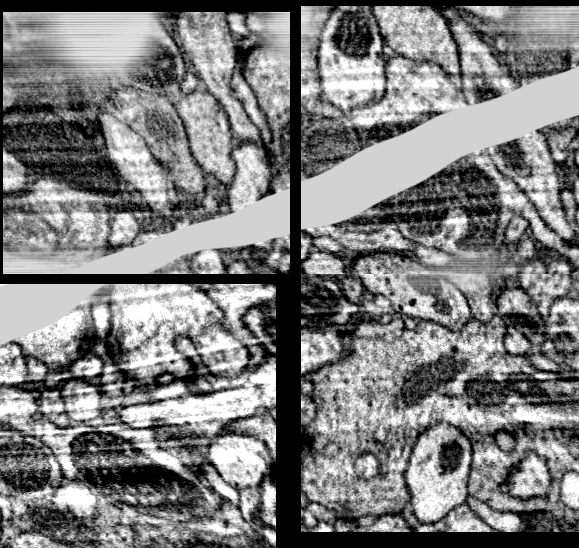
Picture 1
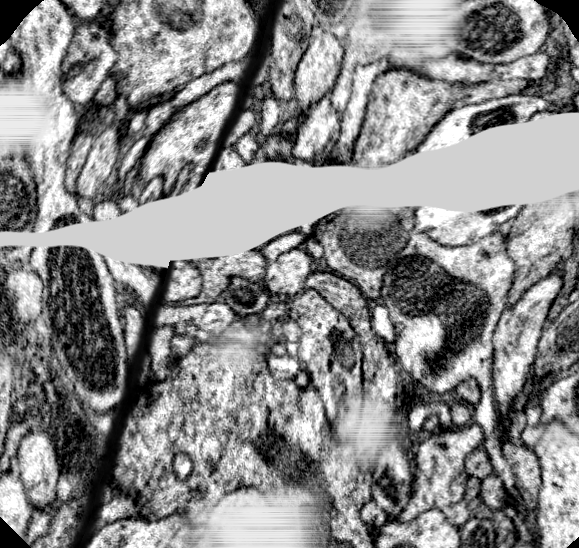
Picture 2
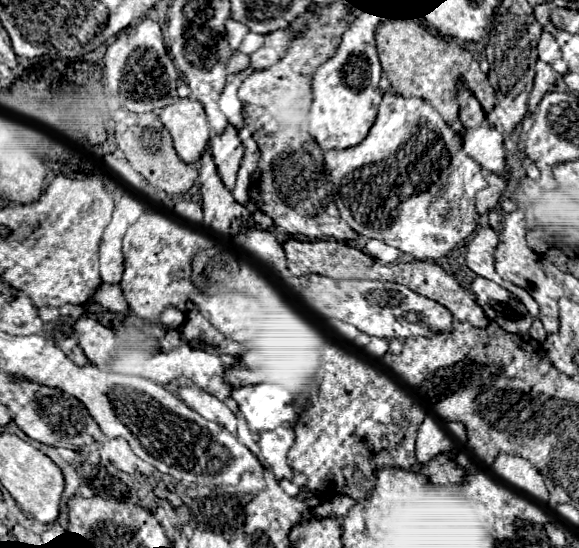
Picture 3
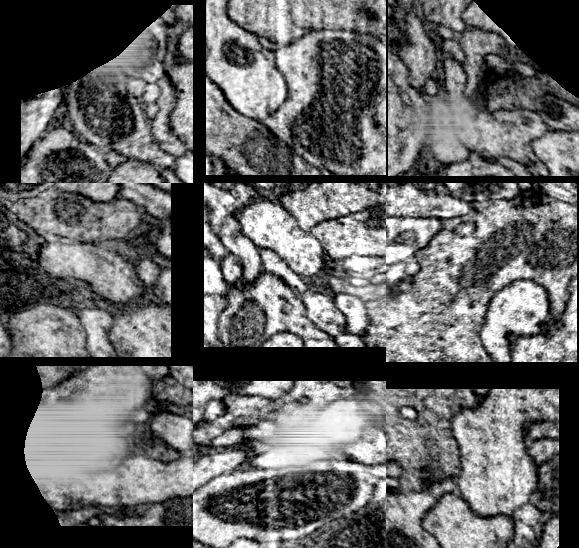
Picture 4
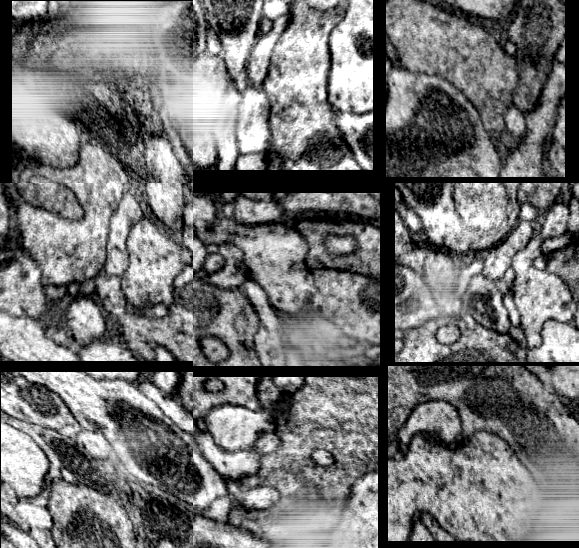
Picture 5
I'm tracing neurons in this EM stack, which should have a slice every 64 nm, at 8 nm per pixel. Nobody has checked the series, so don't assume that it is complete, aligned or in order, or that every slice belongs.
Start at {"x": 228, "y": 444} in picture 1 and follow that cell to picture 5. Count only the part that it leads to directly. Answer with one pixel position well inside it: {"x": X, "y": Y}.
{"x": 234, "y": 427}

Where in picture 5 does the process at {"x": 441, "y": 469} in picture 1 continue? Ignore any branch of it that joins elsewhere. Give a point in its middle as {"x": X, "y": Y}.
{"x": 441, "y": 420}

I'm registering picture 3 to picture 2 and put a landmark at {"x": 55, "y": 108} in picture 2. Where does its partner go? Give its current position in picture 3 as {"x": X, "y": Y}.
{"x": 20, "y": 346}

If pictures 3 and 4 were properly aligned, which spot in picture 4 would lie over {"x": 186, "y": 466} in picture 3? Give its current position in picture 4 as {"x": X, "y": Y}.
{"x": 311, "y": 516}

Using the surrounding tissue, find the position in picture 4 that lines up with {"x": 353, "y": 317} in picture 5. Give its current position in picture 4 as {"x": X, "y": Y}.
{"x": 371, "y": 242}

